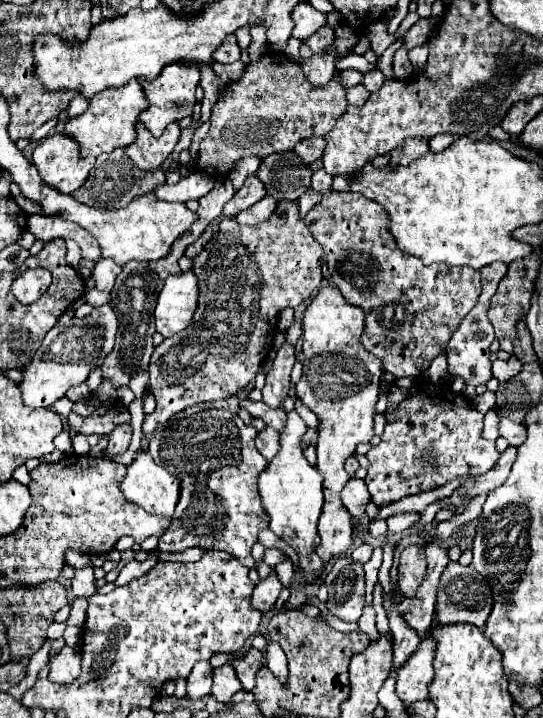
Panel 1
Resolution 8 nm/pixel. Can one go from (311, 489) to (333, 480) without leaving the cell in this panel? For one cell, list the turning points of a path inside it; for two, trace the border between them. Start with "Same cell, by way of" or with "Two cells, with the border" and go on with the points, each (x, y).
Two cells, with the border (315, 467), (321, 474), (321, 477), (323, 477), (323, 493), (325, 498), (317, 525), (321, 543)

